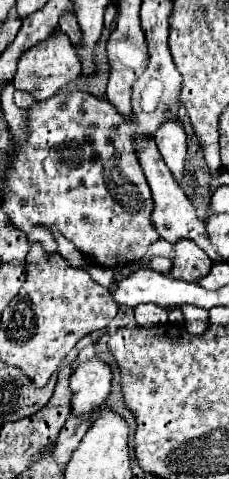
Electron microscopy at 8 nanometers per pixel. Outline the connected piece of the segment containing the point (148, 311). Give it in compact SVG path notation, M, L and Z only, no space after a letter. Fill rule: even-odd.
M141 304L135 308L135 320L139 326L157 326L157 324L167 324L167 316L169 310L167 308L159 308L155 304Z

